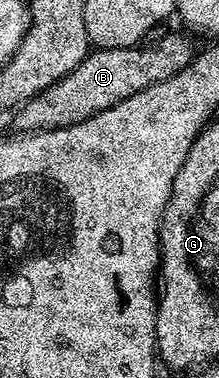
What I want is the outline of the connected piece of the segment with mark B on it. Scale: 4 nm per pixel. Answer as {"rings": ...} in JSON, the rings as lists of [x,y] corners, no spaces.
{"rings":[[[171,31],[163,39],[146,44],[144,47],[94,48],[82,59],[79,67],[75,67],[75,71],[71,71],[51,87],[36,93],[34,97],[24,102],[23,108],[16,114],[18,123],[25,131],[63,129],[99,111],[107,111],[107,107],[115,107],[115,103],[123,103],[123,99],[131,99],[131,95],[155,83],[163,83],[163,79],[171,79],[171,75],[183,71],[183,67],[187,67],[195,56],[193,41],[188,37],[190,34],[185,33]]]}

